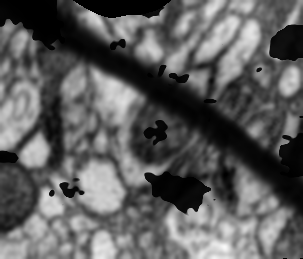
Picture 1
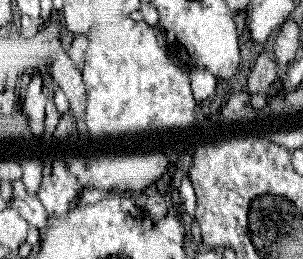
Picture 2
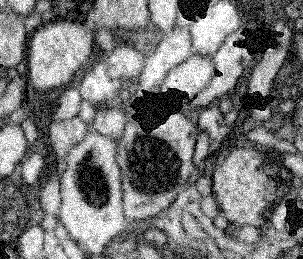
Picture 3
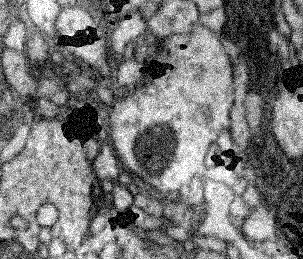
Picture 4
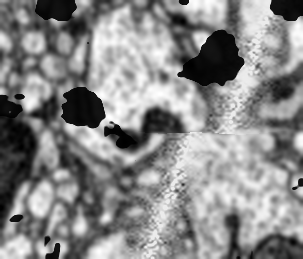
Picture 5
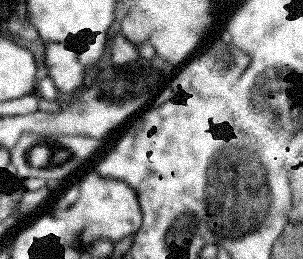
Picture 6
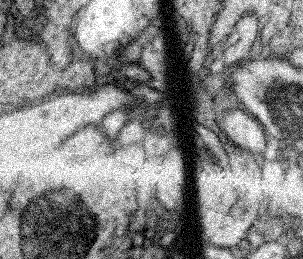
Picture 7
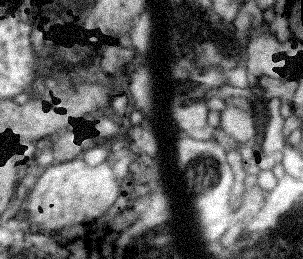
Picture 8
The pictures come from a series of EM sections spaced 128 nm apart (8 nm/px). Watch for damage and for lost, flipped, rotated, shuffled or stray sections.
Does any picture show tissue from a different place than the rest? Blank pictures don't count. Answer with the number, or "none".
6

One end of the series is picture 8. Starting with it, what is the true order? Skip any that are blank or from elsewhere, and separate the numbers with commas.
8, 3, 1, 4, 5, 2, 7

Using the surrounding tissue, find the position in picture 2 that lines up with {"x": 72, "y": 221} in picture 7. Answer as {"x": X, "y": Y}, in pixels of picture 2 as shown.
{"x": 256, "y": 200}

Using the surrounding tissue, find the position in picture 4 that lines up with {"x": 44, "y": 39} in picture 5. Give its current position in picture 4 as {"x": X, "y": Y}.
{"x": 278, "y": 47}

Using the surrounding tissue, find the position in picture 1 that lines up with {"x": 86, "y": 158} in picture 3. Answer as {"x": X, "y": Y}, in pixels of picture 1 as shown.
{"x": 86, "y": 145}

